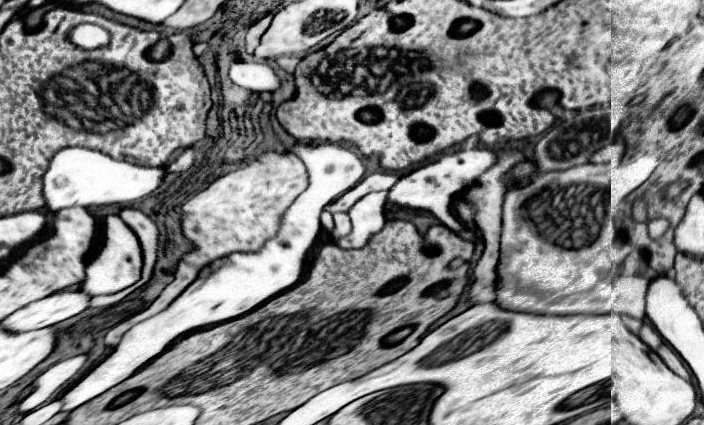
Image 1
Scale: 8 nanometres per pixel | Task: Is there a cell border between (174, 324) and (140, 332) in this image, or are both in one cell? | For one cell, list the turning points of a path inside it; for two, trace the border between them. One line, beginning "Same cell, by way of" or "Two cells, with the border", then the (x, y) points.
Same cell, by way of (158, 335)

